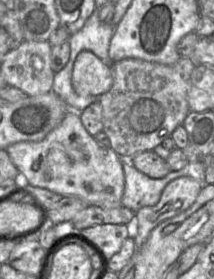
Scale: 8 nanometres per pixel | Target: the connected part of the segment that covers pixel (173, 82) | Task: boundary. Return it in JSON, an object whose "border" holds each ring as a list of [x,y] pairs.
{"border":[[[181,57],[171,65],[146,61],[138,58],[126,58],[111,63],[113,84],[109,91],[98,97],[102,107],[103,130],[110,140],[110,147],[123,159],[131,159],[134,155],[153,151],[174,130],[182,125],[190,112],[188,104],[189,80],[197,64],[190,57]]]}

